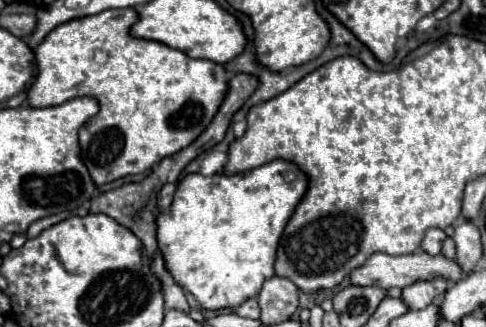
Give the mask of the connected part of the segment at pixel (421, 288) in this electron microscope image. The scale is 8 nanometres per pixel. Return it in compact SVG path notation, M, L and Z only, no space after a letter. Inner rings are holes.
M435 279L431 283L413 283L403 289L403 301L411 309L425 309L431 305L439 295L447 291L447 281L445 279Z

